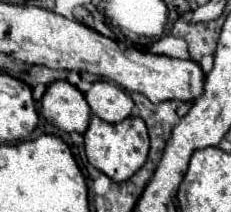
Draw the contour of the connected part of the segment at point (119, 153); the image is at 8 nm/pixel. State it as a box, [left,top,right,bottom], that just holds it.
[83,116,149,182]

